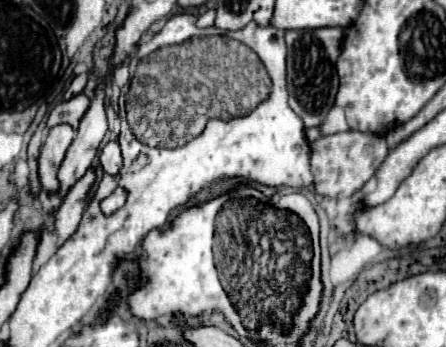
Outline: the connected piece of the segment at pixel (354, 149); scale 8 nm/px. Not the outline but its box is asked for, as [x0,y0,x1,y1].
[310,133,388,197]

